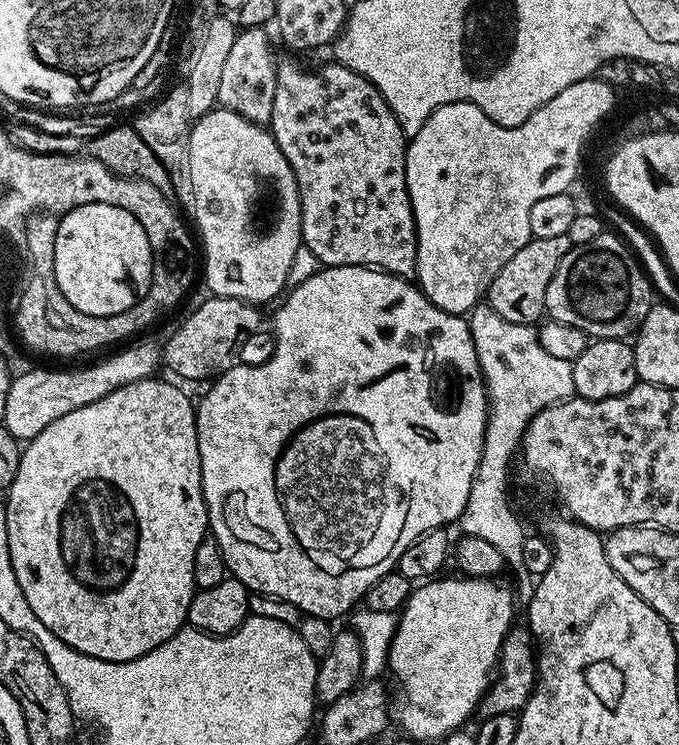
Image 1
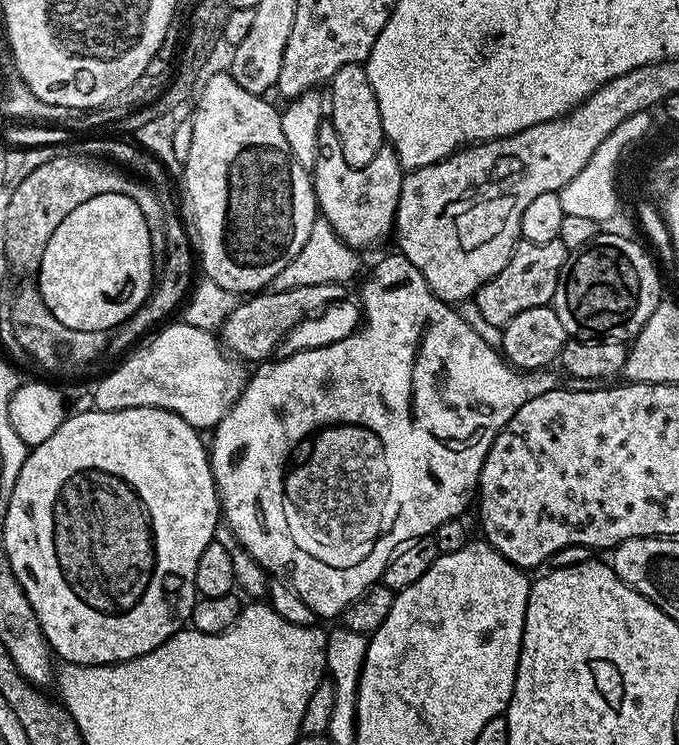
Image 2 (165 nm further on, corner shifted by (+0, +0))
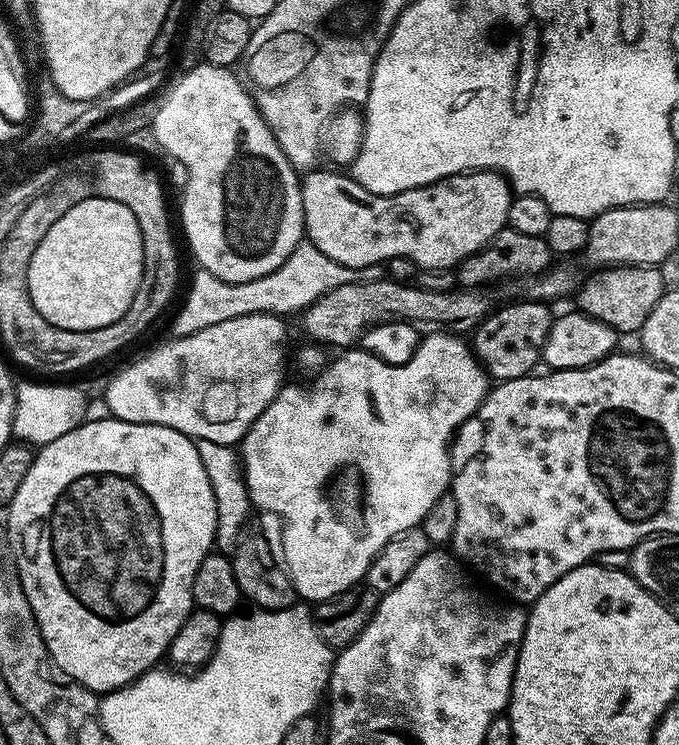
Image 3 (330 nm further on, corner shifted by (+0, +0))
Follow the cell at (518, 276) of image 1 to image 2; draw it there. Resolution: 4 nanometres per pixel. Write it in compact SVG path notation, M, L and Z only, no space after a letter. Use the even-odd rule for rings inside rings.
M521 239L512 252L510 262L502 266L502 270L490 282L486 282L477 290L474 303L482 310L482 318L495 328L503 329L510 318L517 317L524 310L534 310L534 306L551 305L554 294L558 290L558 278L562 274L562 266L568 261L570 250L559 239L554 242L530 242Z

